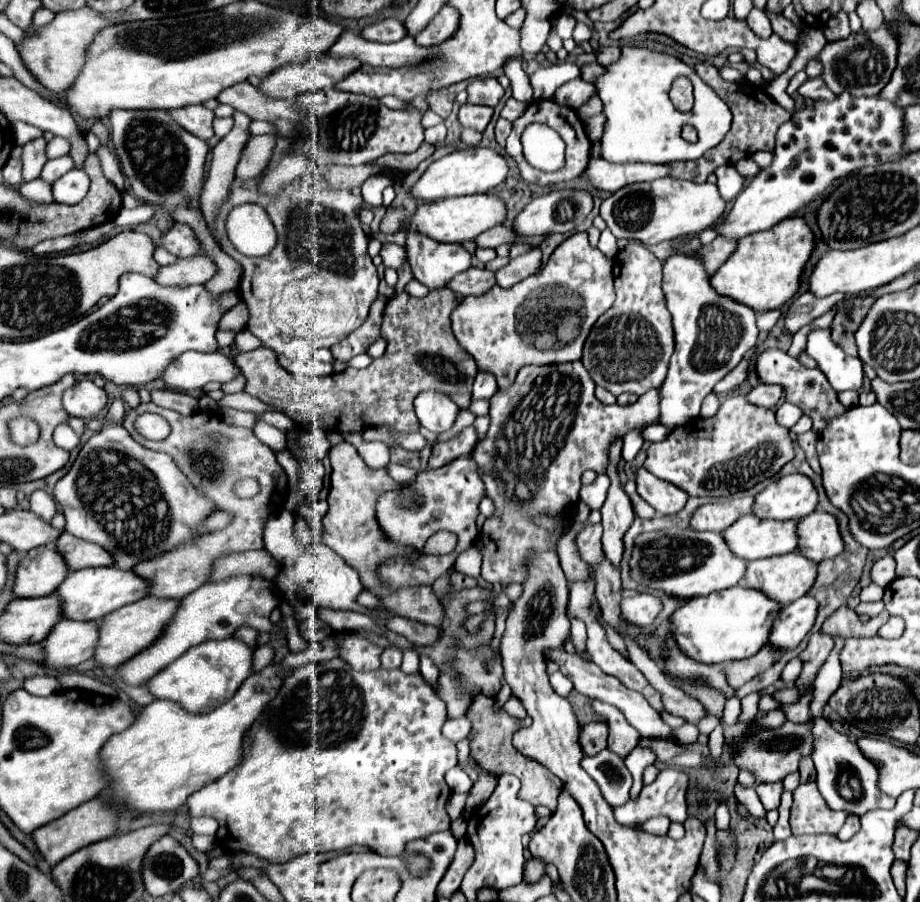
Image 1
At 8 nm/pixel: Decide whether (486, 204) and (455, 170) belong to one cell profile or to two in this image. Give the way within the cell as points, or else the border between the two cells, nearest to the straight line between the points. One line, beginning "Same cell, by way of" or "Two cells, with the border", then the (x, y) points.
Two cells, with the border (432, 201), (442, 200), (448, 197), (456, 198), (459, 196), (473, 194), (494, 193)

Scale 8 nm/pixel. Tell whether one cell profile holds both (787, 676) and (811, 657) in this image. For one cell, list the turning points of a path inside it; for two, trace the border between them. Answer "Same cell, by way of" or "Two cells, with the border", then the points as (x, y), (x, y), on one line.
Two cells, with the border (793, 685), (796, 682), (796, 679), (798, 679), (798, 677), (800, 676), (803, 667), (802, 661), (800, 661), (799, 658)

